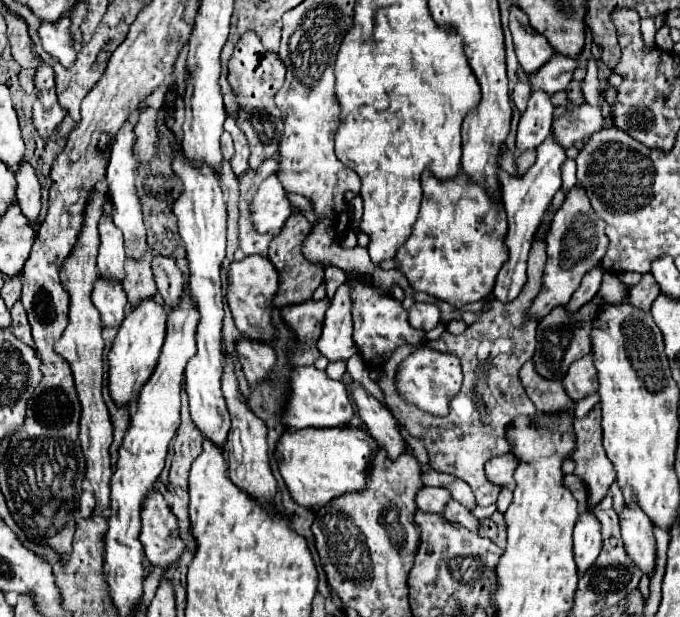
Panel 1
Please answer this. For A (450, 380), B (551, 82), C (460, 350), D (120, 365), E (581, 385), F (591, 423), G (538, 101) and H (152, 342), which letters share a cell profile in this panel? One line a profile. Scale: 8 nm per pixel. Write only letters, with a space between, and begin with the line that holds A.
A
B
C
D H
E
F
G

